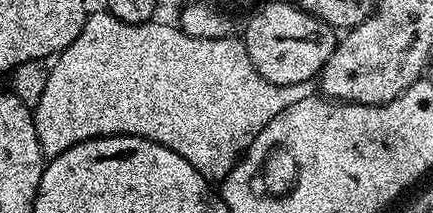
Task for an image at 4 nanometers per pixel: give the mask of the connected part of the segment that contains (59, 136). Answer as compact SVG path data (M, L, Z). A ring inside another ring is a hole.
M104 17L104 19L88 18L87 23L81 29L81 33L66 47L65 50L58 52L55 64L51 67L51 76L46 76L43 91L40 99L33 108L33 118L35 120L35 132L39 138L39 144L43 146L43 154L47 157L54 157L64 151L66 147L72 147L75 143L81 143L84 139L94 139L105 135L116 133L126 133L128 135L143 135L147 139L157 141L173 153L181 153L197 173L201 173L208 181L222 181L227 178L227 174L235 168L247 146L291 103L296 103L302 99L310 99L313 95L313 87L310 82L294 83L292 87L278 87L276 83L270 83L251 63L251 58L247 52L247 44L238 38L224 37L221 39L195 39L180 31L178 26L169 24L149 23L123 23L120 19Z

